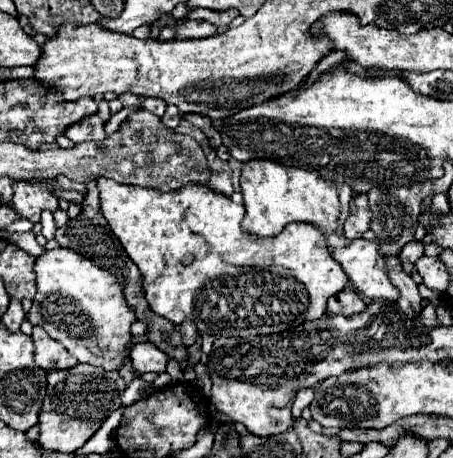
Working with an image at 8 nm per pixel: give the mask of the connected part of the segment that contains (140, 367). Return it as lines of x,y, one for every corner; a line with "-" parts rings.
136,343
130,351
130,363
132,363
134,375
138,377
148,371
156,371
156,373
166,371
168,357
152,343

